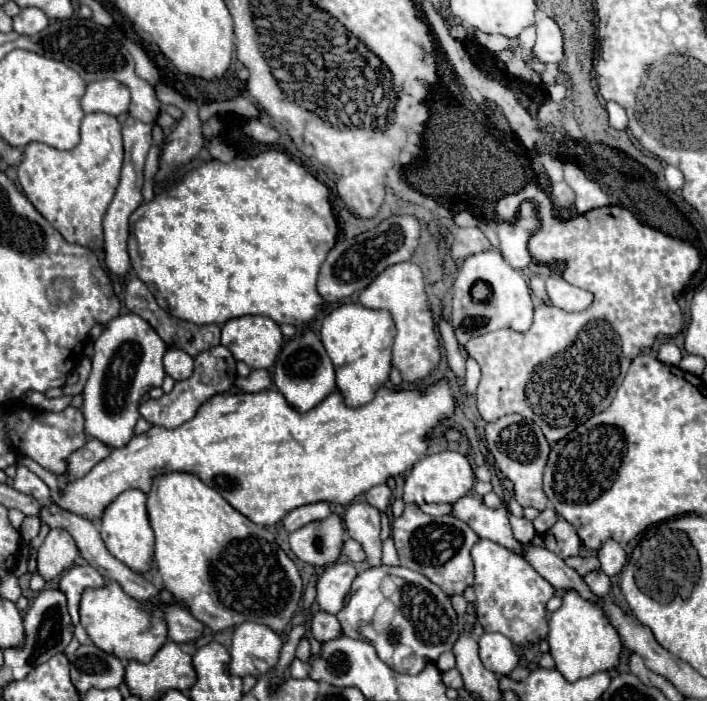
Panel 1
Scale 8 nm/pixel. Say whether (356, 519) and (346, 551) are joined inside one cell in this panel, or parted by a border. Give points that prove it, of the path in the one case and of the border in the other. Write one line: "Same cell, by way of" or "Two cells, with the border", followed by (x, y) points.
Two cells, with the border (347, 535), (355, 539), (357, 543), (360, 543), (360, 546), (363, 548), (363, 551), (365, 551), (365, 564)

